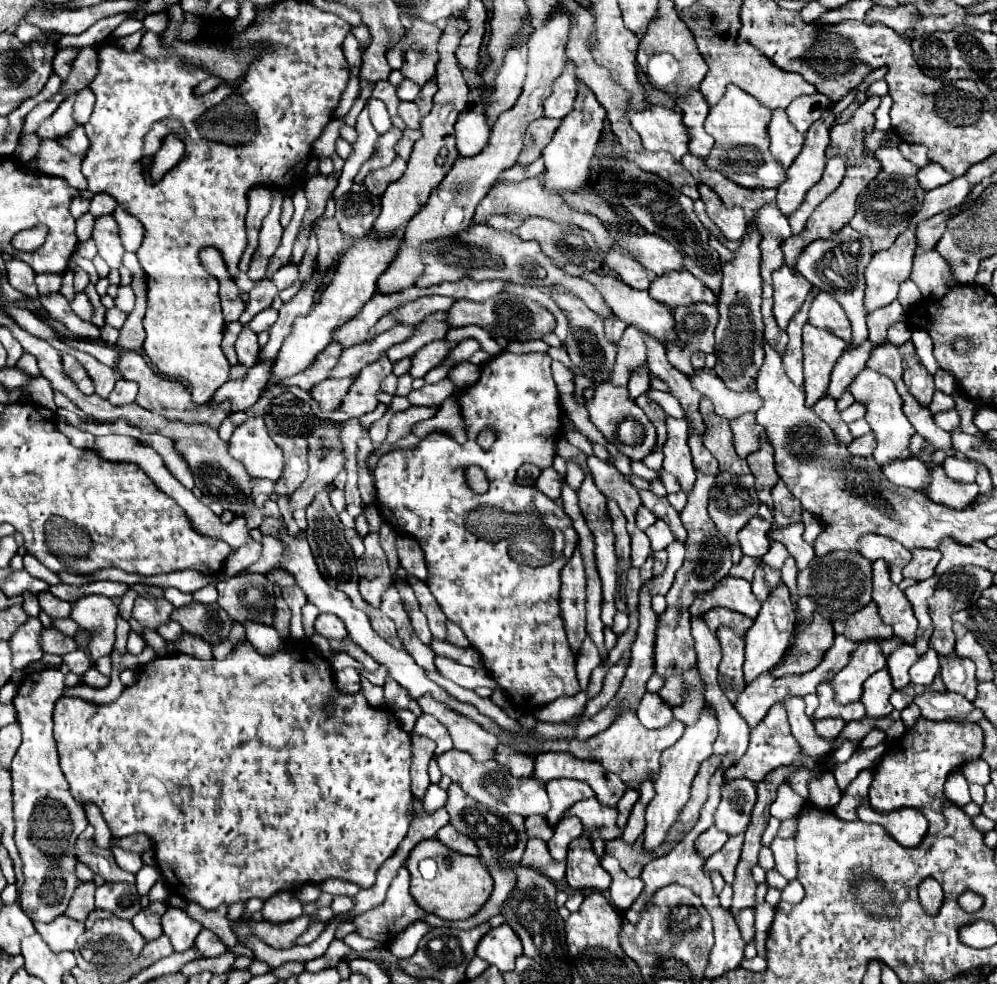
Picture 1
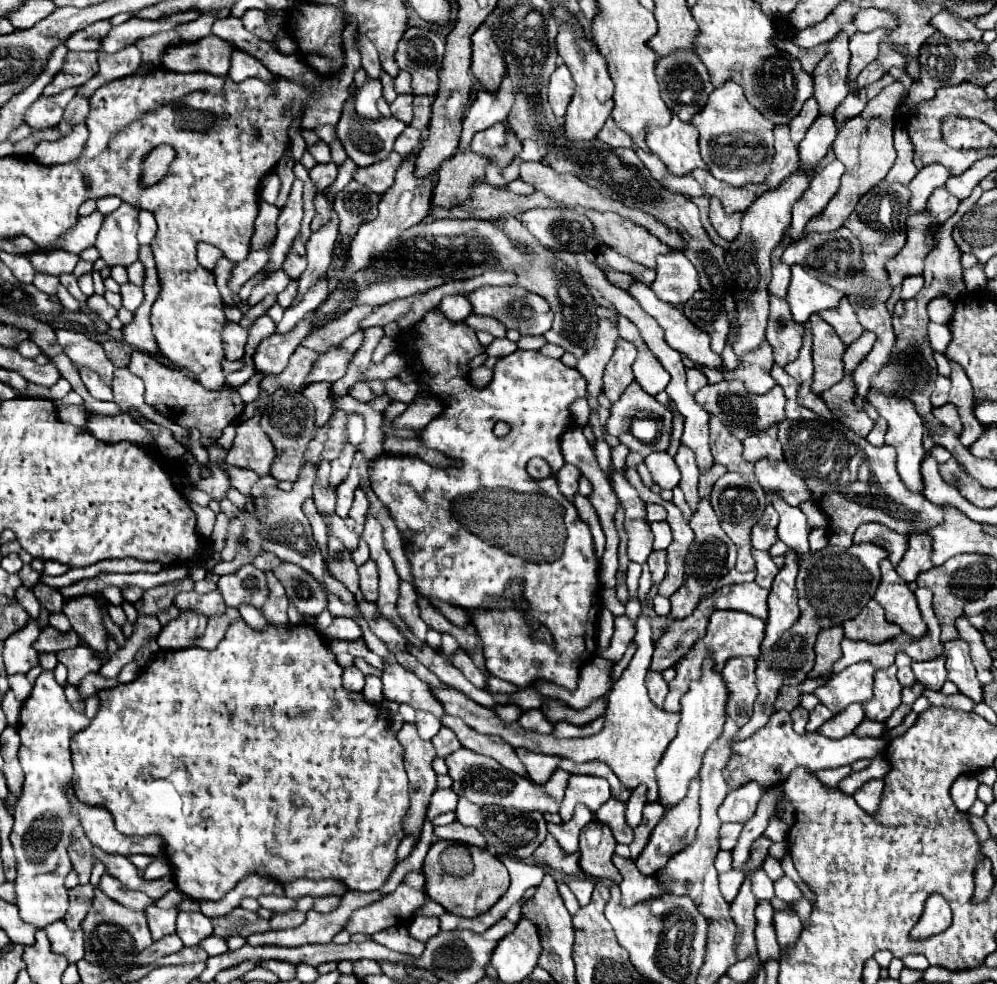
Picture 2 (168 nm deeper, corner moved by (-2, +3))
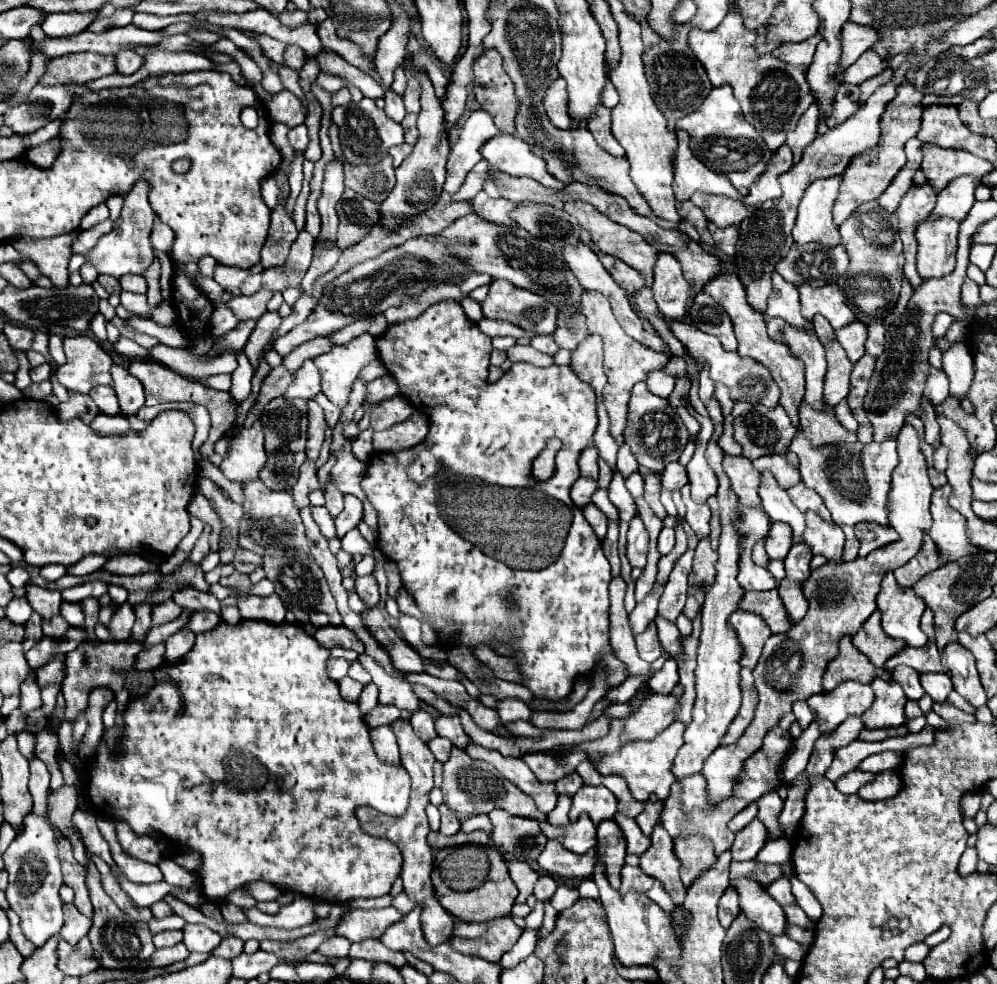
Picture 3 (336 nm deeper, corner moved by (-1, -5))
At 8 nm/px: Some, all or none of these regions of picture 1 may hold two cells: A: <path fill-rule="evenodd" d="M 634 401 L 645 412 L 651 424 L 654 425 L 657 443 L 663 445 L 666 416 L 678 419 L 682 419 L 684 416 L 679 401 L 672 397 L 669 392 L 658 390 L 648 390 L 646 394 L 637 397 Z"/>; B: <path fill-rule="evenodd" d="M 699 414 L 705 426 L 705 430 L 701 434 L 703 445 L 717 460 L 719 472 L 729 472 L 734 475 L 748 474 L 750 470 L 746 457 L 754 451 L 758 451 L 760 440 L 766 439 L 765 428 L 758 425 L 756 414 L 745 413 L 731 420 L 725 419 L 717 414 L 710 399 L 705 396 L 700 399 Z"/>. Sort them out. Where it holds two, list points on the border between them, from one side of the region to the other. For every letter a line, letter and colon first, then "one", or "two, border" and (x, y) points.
A: two, border (645, 396), (654, 400), (666, 415)
B: two, border (730, 420), (729, 428), (732, 433), (735, 451), (745, 460)

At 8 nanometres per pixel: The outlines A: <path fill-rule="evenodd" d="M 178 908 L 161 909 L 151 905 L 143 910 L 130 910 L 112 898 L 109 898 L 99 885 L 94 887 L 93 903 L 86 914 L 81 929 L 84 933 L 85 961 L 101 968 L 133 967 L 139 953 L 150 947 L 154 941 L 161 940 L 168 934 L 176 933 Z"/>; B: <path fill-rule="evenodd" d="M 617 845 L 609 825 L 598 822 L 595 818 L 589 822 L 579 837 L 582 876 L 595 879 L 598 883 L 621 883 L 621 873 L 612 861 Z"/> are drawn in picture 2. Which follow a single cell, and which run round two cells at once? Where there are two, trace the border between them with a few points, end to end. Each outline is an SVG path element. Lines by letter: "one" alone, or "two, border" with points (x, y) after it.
A: two, border (146, 909), (148, 929), (154, 940)
B: one

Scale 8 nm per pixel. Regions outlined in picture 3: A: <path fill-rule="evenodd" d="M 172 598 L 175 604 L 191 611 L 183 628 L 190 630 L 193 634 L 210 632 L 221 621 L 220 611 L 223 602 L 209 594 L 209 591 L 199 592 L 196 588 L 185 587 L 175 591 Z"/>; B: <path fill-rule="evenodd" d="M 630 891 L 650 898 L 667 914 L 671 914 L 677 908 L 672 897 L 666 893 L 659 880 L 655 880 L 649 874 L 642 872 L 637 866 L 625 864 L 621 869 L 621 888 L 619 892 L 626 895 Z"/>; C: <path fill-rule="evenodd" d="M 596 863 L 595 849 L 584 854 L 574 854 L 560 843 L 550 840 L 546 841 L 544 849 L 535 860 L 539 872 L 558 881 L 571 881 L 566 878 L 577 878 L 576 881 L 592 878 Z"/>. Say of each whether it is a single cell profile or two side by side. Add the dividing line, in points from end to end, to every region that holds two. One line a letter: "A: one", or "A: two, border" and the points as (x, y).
A: two, border (191, 612), (208, 610), (219, 615)
B: one
C: one

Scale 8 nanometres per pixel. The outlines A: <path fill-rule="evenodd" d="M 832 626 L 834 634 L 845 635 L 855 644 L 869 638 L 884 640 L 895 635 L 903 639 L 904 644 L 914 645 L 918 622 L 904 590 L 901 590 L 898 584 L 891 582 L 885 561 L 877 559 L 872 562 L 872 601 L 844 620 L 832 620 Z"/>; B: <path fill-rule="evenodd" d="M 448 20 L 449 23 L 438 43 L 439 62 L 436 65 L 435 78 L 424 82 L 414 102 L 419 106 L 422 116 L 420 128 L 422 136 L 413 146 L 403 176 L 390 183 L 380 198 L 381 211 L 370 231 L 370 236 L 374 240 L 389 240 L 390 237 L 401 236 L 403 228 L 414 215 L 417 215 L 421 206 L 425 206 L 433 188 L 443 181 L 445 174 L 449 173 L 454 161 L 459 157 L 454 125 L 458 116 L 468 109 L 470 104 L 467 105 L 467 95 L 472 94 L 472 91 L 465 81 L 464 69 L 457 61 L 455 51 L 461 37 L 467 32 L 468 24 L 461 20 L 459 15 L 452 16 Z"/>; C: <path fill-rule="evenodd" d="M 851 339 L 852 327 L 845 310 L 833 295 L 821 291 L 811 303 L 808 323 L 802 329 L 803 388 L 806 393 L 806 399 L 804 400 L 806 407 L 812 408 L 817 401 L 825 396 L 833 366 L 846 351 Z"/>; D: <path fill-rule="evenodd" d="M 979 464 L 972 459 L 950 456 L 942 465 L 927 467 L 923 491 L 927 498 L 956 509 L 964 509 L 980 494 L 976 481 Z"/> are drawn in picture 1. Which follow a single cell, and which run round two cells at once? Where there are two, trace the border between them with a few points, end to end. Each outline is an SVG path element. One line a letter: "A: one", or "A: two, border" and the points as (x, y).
A: two, border (872, 600), (876, 605), (878, 615), (890, 626), (894, 634)
B: two, border (434, 79), (437, 89), (433, 96), (432, 105), (427, 114), (422, 116)
C: two, border (808, 323), (813, 324), (817, 328), (833, 332), (848, 343)
D: two, border (942, 465), (944, 471), (953, 479), (974, 482)

